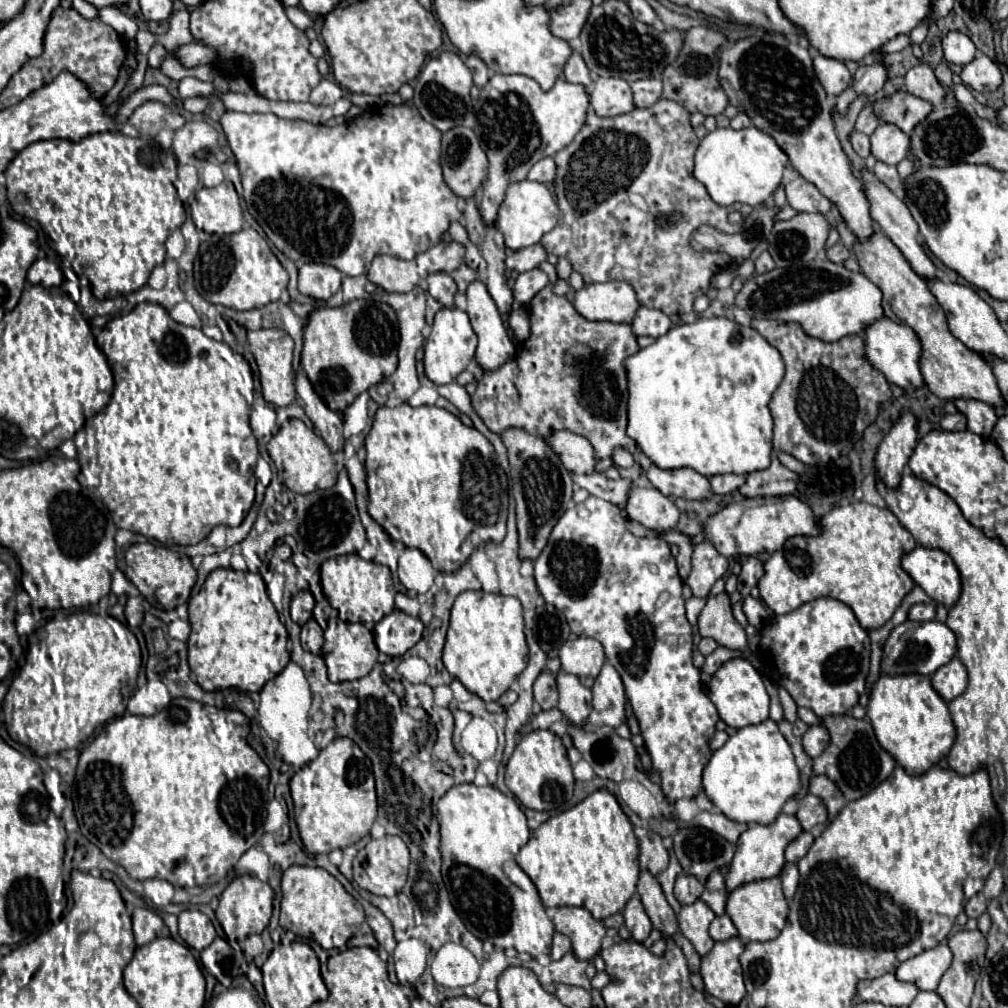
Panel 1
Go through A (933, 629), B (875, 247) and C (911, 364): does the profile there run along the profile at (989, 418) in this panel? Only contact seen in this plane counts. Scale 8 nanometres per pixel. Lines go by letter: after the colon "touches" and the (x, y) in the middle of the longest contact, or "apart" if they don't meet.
A: apart
B: touches (975, 399)
C: apart

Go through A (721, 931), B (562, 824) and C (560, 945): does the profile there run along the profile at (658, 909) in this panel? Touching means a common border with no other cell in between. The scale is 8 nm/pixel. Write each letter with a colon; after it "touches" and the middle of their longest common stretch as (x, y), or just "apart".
A: apart
B: touches (637, 881)
C: apart

